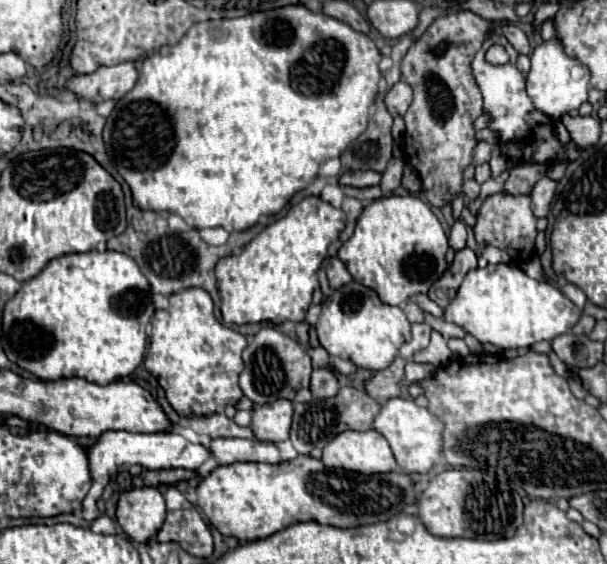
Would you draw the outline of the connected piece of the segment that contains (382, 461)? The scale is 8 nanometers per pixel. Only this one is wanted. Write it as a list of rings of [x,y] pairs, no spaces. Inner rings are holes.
[[[344,431],[322,451],[326,467],[340,467],[360,473],[388,473],[396,469],[396,459],[388,441],[376,431]]]

